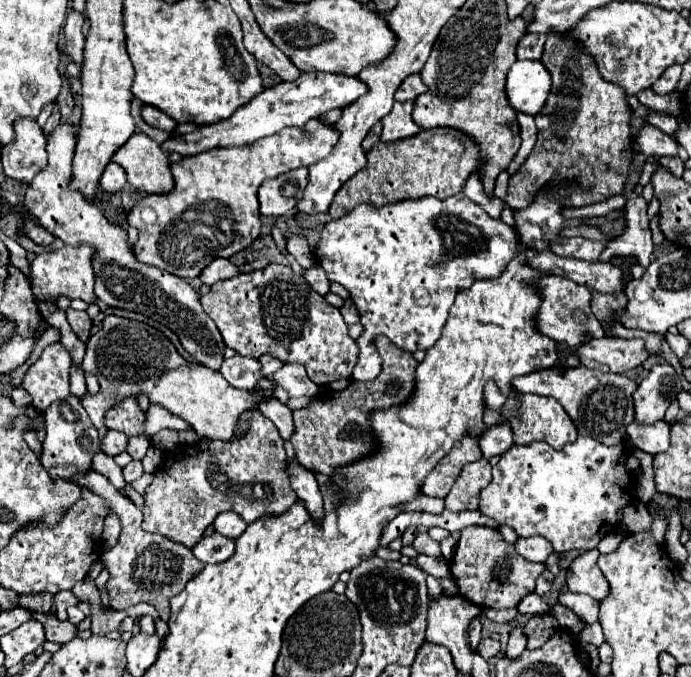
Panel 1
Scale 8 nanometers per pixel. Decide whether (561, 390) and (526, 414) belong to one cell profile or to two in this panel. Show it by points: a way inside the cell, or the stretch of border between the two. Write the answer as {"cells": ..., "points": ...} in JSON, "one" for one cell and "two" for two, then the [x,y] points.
{"cells":"two","points":[[521,395],[532,393],[538,396],[555,398],[574,421],[579,435]]}

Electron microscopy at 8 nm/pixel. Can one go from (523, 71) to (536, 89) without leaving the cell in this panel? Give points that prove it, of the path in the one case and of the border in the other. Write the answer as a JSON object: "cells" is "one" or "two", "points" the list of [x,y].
{"cells":"one","points":[[534,77]]}

